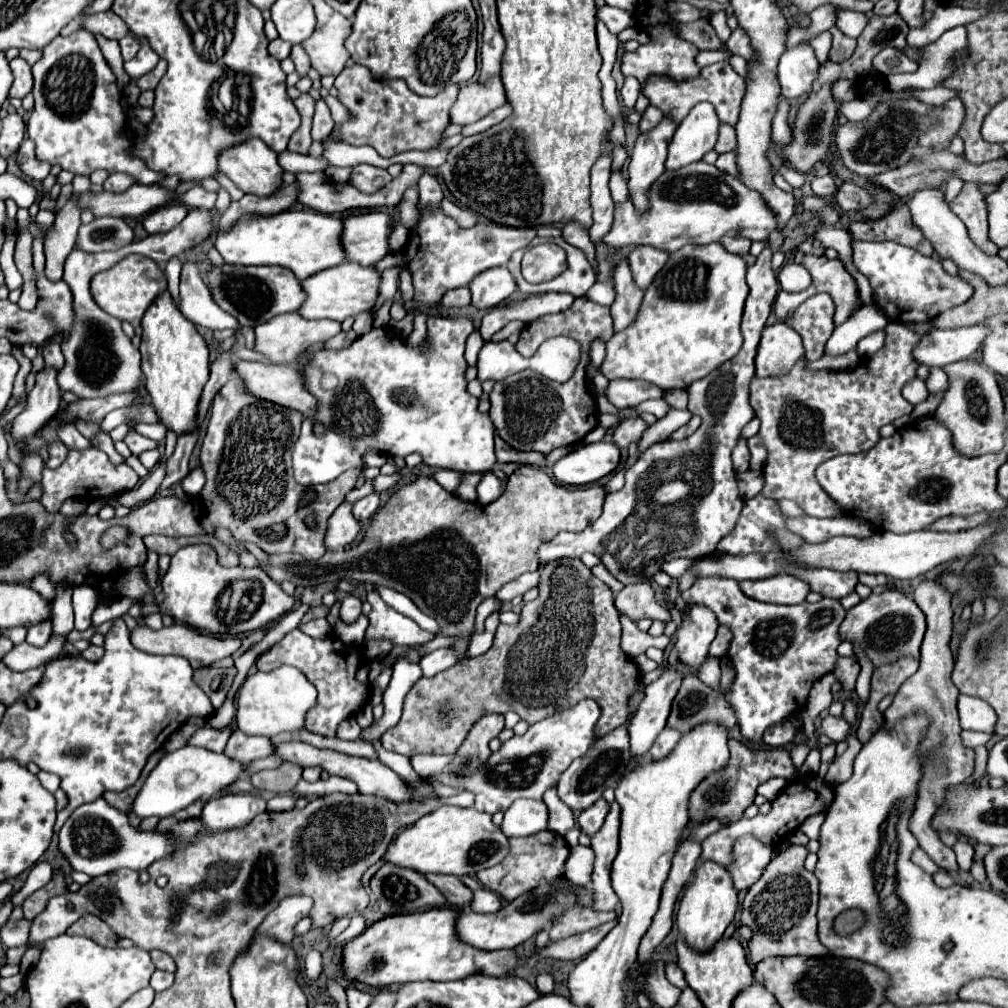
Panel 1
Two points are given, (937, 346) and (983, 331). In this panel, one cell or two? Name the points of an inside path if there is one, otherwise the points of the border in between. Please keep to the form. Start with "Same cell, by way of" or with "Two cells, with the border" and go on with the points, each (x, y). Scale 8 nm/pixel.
Same cell, by way of (960, 341)

